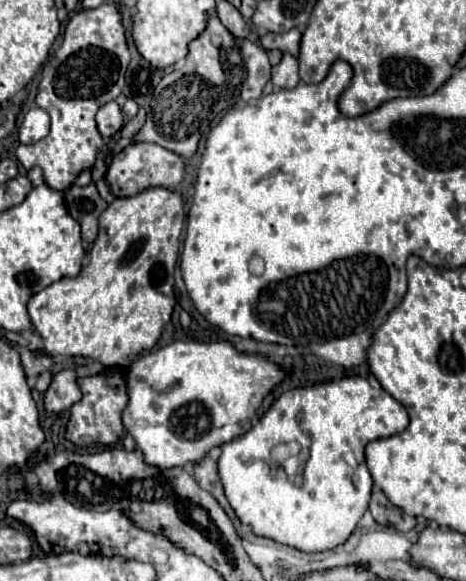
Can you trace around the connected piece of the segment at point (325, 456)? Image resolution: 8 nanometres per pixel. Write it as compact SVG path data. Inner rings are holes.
M343 377L343 379L333 379L333 381L325 381L325 383L317 383L317 385L311 385L311 387L297 387L297 389L289 389L285 393L281 393L273 405L259 417L257 425L253 425L247 433L243 433L241 437L229 441L229 443L223 443L221 445L221 457L217 461L217 475L223 483L223 489L225 489L225 497L231 505L231 509L235 511L235 515L239 517L239 521L243 525L249 525L251 531L255 535L261 535L261 537L269 537L277 543L283 543L283 545L289 545L289 547L295 547L303 553L319 553L319 551L327 551L327 549L333 549L341 543L347 541L347 537L351 535L351 531L355 529L355 525L359 523L359 519L363 517L363 513L367 511L367 505L369 505L369 497L371 497L371 475L369 475L369 469L365 467L365 445L369 441L375 441L375 439L381 439L381 437L391 437L395 433L401 433L405 427L409 425L409 417L407 417L407 411L405 407L393 399L385 389L373 389L369 385L367 379L363 377ZM283 443L299 443L301 451L297 455L291 455L283 461L275 461L271 457L271 449L275 445L283 445Z

